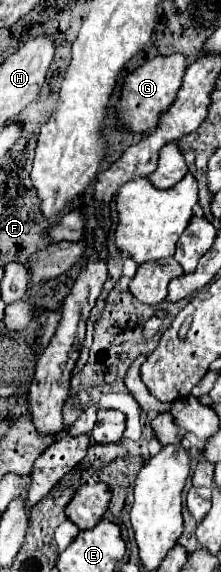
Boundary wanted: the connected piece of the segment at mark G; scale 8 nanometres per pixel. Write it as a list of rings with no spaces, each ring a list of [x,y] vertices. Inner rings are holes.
[[[184,54],[156,56],[126,76],[118,112],[120,112],[120,118],[126,122],[126,126],[130,126],[130,130],[134,130],[134,132],[156,130],[162,110],[166,110],[166,106],[170,106],[170,102],[174,102],[174,98],[178,94],[178,86],[182,86],[182,74],[186,72],[186,66],[188,64],[186,64]]]

